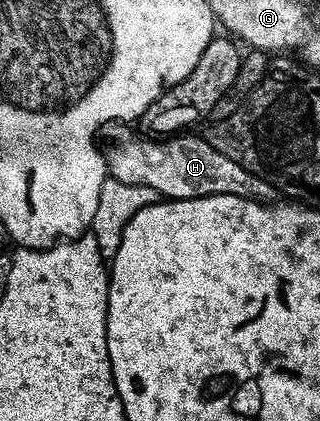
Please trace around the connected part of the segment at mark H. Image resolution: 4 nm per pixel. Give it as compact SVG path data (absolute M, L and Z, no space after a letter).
M116 121L106 128L107 151L105 147L105 166L108 176L128 185L148 186L155 189L158 196L167 199L196 199L206 195L236 195L246 199L271 201L277 192L272 183L249 173L233 157L217 153L206 138L191 133L175 133L160 141L146 134L138 135L134 126Z

